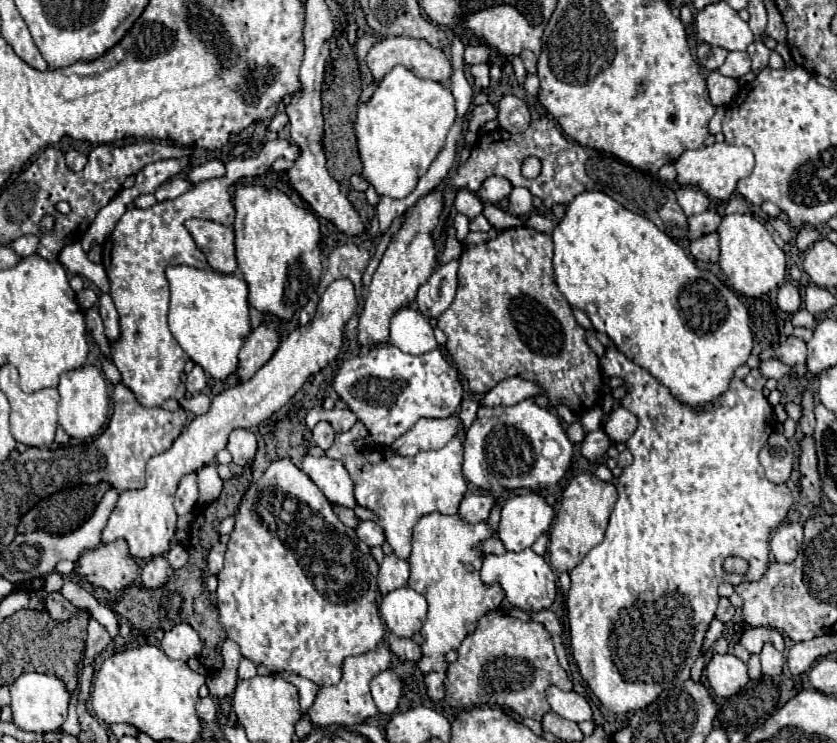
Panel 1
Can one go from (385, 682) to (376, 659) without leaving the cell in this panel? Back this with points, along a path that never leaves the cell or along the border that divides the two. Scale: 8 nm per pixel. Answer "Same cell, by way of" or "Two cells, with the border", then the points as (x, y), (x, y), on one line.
Two cells, with the border (379, 715), (378, 708), (375, 706), (371, 696), (370, 683), (377, 674), (390, 669)

